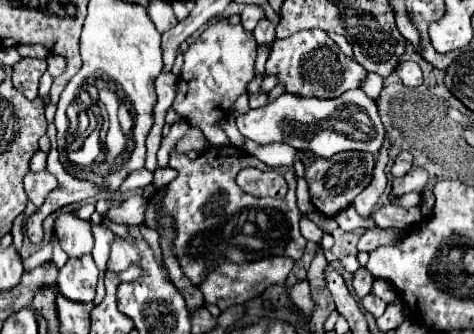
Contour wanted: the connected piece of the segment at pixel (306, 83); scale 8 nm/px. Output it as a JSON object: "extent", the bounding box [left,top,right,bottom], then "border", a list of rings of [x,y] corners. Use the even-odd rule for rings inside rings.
{"extent":[267,30,367,98],"border":[[[303,30],[289,38],[281,38],[273,42],[273,50],[269,54],[267,74],[277,74],[279,82],[285,84],[287,92],[299,96],[317,96],[317,98],[335,98],[341,96],[345,90],[359,88],[359,82],[367,74],[363,66],[355,60],[349,60],[341,48],[325,34],[325,30]]]}

